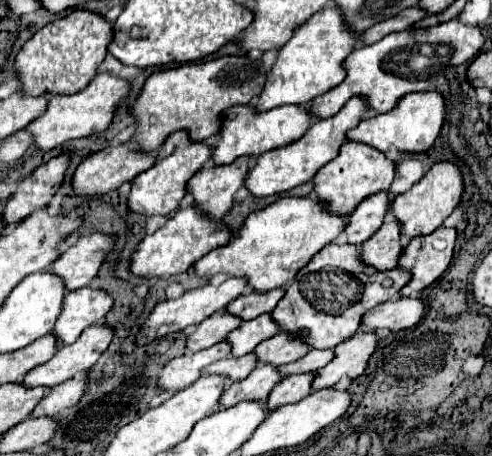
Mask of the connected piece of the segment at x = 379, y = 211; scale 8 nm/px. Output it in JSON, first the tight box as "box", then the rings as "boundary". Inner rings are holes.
{"box":[343,193,389,245],"boundary":[[[377,193],[361,201],[361,205],[357,205],[357,209],[353,209],[353,213],[349,213],[347,217],[347,225],[343,231],[347,235],[347,243],[351,245],[365,243],[381,227],[387,209],[389,209],[387,193]]]}

